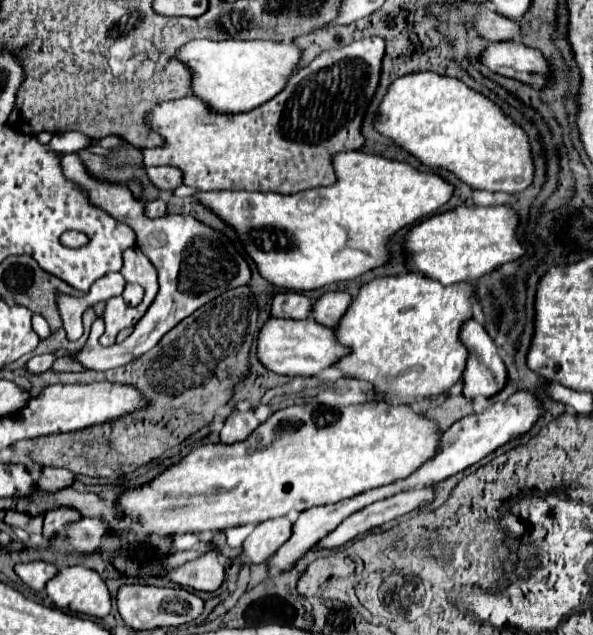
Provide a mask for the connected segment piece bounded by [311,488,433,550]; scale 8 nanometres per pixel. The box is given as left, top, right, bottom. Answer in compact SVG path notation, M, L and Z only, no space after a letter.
M415 488L409 492L395 494L391 498L385 498L385 500L373 502L373 504L365 506L361 512L347 516L333 532L329 532L329 536L319 540L311 550L319 550L319 548L321 550L337 550L341 546L345 546L347 542L355 540L357 536L380 527L389 520L395 520L407 512L413 512L431 500L433 500L431 488Z

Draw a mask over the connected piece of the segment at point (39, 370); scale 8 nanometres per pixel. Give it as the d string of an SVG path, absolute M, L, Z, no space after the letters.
M53 352L43 354L43 356L35 356L33 360L29 360L27 370L29 370L29 372L33 372L33 374L43 374L43 372L47 372L47 370L53 366L55 358L57 358L57 356L55 356Z

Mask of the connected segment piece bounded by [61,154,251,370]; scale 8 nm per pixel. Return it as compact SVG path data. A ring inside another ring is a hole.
M77 154L63 156L61 170L67 180L71 180L83 192L87 192L87 198L93 206L105 210L115 220L129 224L133 228L133 232L137 236L139 250L151 260L151 264L155 264L157 274L159 274L159 292L157 292L153 304L149 306L145 316L137 322L133 334L127 336L121 344L103 348L99 344L99 336L103 334L103 320L97 318L93 322L89 340L87 340L85 348L77 354L77 360L85 368L111 370L111 368L119 368L119 366L131 362L133 358L151 350L161 340L163 334L167 334L183 318L191 316L197 308L215 300L217 296L221 296L221 292L245 286L251 280L251 272L249 272L247 260L243 256L243 250L237 244L229 242L227 236L223 236L221 232L211 230L209 226L197 222L191 216L161 216L157 220L145 218L143 204L139 204L133 198L129 188L125 188L121 184L105 184L105 182L93 180L85 172ZM161 276L165 276L165 280L161 280Z

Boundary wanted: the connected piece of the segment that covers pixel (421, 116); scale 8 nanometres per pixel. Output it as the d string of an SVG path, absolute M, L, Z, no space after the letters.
M413 72L397 78L379 104L375 130L423 166L447 170L475 190L513 194L525 190L533 180L525 132L491 100L455 78L435 72Z

